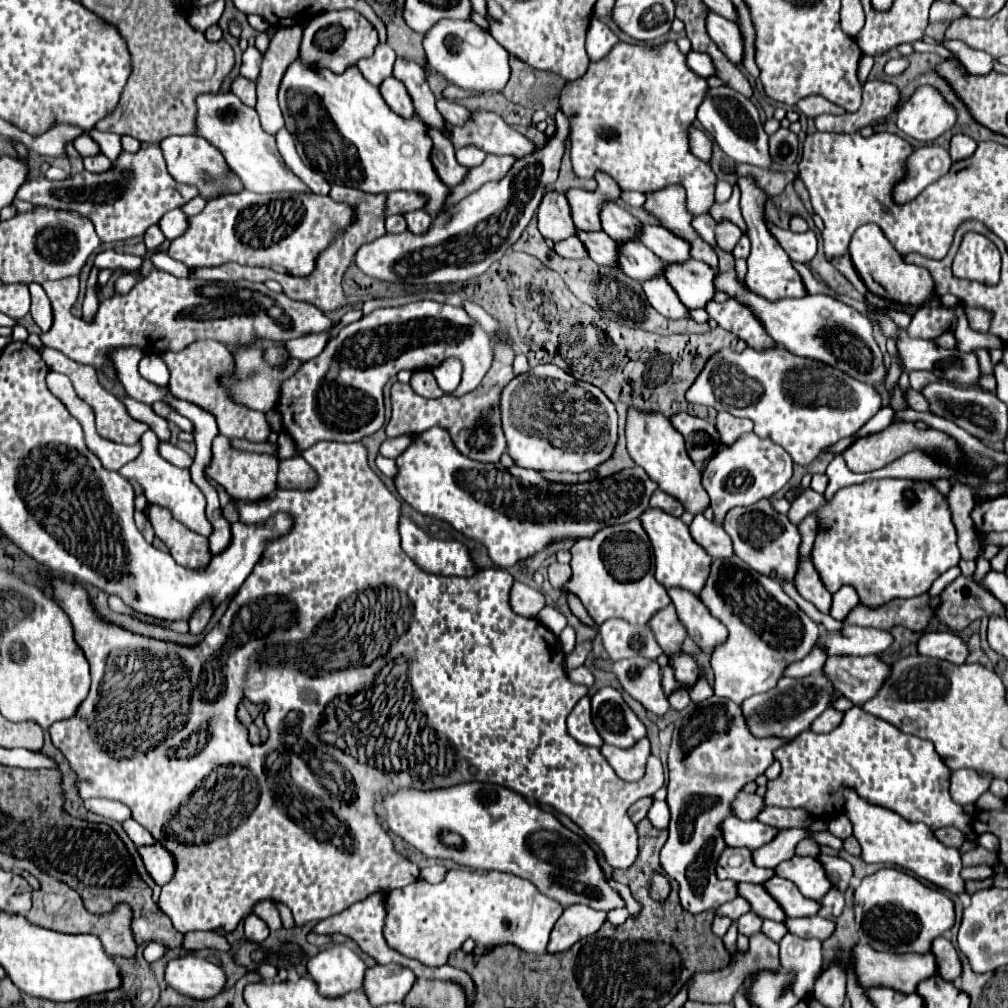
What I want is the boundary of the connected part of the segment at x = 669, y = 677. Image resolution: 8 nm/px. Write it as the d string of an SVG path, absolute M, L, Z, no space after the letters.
M667 665L663 667L663 689L665 689L665 695L669 695L673 689L677 689L679 683L675 681L675 675L673 675L673 667Z

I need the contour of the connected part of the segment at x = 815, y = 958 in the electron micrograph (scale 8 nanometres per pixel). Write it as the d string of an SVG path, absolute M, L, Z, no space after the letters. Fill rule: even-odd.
M787 933L779 941L779 945L781 945L781 965L797 973L793 991L799 999L803 999L813 991L815 979L823 967L821 941L801 939L801 937L795 937L793 933Z

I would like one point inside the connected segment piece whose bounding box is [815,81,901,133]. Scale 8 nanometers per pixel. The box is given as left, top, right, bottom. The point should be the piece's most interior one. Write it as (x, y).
(880, 99)

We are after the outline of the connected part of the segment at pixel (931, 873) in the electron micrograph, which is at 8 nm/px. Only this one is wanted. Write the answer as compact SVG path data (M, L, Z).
M845 789L843 793L843 813L853 823L853 835L857 837L859 845L863 847L863 861L865 863L891 863L899 865L903 869L913 871L917 877L927 879L935 883L941 889L947 889L955 895L963 893L965 881L961 879L961 857L959 849L945 847L933 831L923 823L909 823L895 811L889 811L885 807L873 805L867 799L861 801L861 797L855 793L855 789Z

